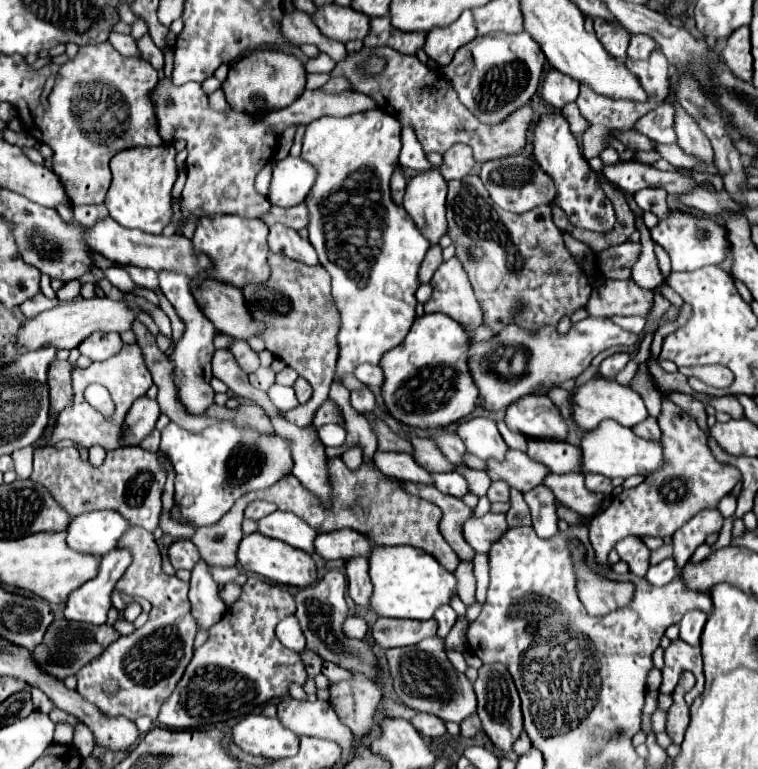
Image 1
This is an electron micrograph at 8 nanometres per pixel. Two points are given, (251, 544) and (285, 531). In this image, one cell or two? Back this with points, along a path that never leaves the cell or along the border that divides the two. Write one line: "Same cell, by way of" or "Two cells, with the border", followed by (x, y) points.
Two cells, with the border (257, 532), (314, 555)

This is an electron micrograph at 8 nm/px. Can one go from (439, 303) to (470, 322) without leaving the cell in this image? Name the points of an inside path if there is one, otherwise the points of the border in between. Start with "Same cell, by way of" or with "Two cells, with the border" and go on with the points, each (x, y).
Same cell, by way of (455, 311)

